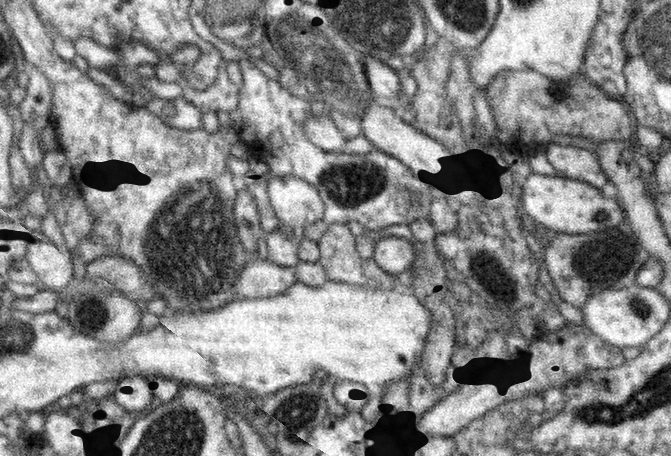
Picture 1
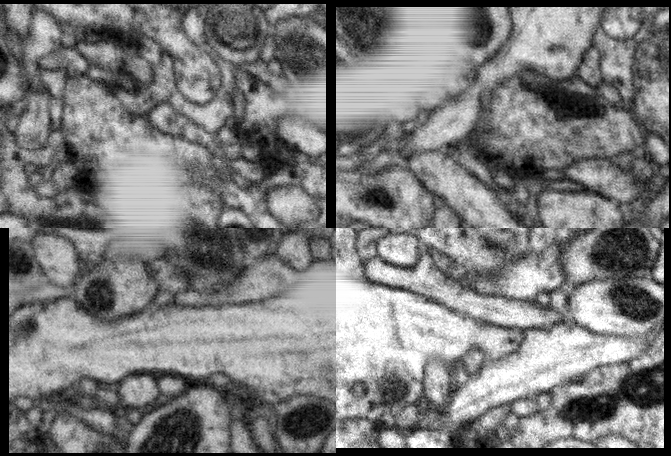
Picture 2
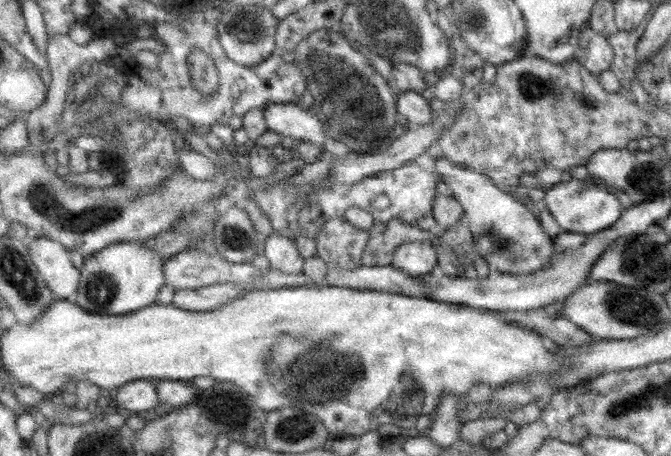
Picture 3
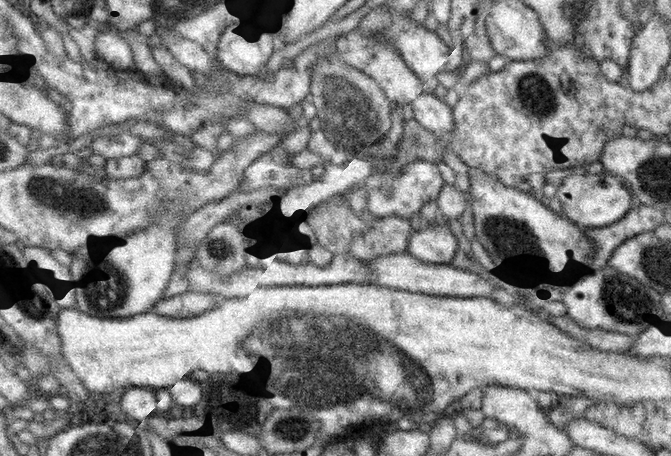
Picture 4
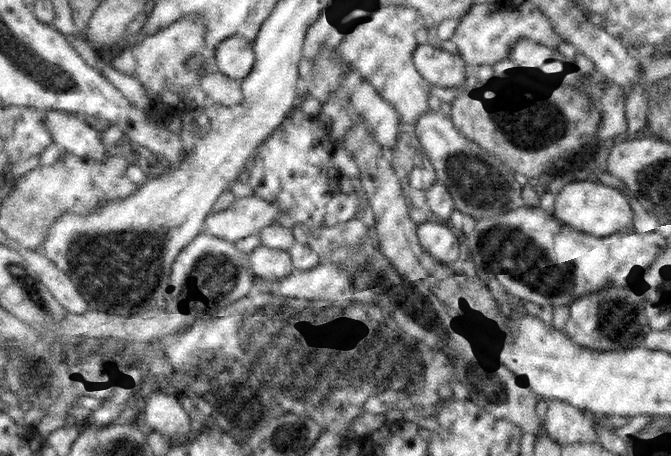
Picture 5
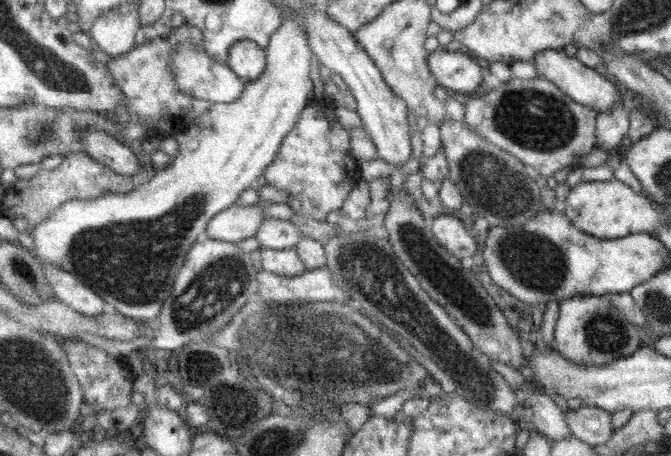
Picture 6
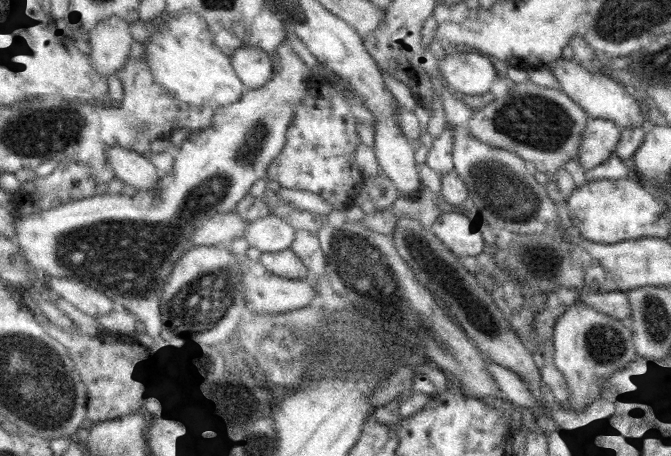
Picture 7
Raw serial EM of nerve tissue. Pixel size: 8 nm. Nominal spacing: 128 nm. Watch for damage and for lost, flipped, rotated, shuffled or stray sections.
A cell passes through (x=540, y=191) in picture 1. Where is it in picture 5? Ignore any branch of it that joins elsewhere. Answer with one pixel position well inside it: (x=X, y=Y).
(x=588, y=206)

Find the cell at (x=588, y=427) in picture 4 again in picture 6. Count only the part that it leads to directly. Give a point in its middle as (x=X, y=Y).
(x=549, y=421)

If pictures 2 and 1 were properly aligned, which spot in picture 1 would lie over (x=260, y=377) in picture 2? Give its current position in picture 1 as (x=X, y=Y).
(x=244, y=376)

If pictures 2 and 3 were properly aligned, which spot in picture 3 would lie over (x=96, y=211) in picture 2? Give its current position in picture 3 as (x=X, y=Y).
(x=106, y=208)

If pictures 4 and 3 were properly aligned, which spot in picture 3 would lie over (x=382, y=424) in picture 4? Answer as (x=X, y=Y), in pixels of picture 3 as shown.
(x=377, y=430)

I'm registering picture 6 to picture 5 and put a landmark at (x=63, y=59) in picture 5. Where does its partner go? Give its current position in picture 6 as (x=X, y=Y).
(x=72, y=58)

